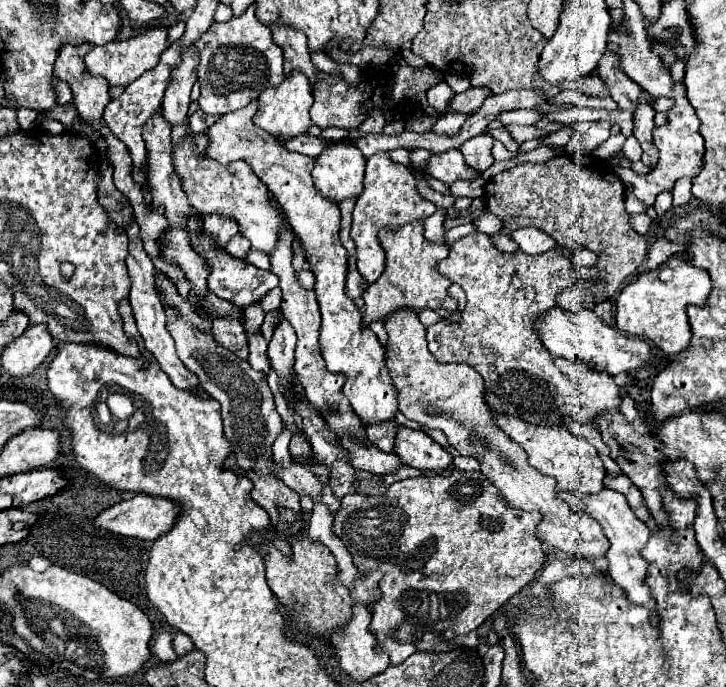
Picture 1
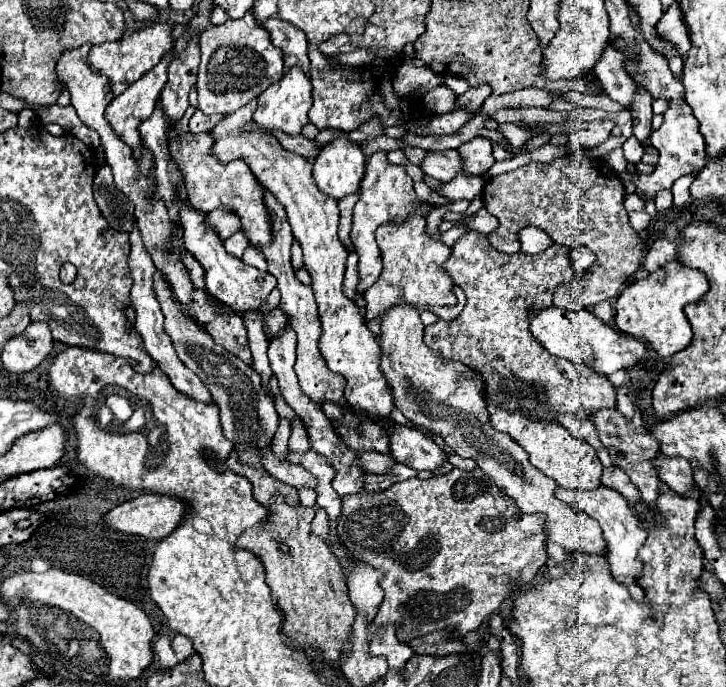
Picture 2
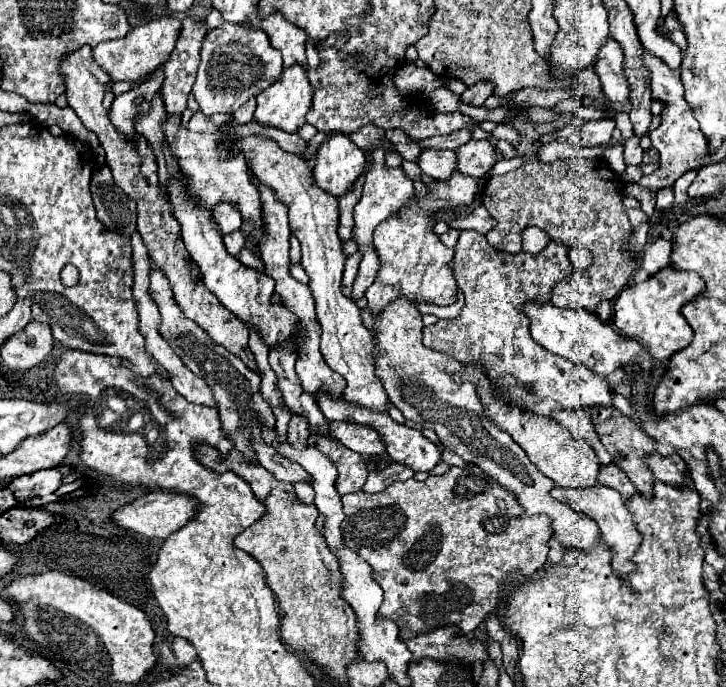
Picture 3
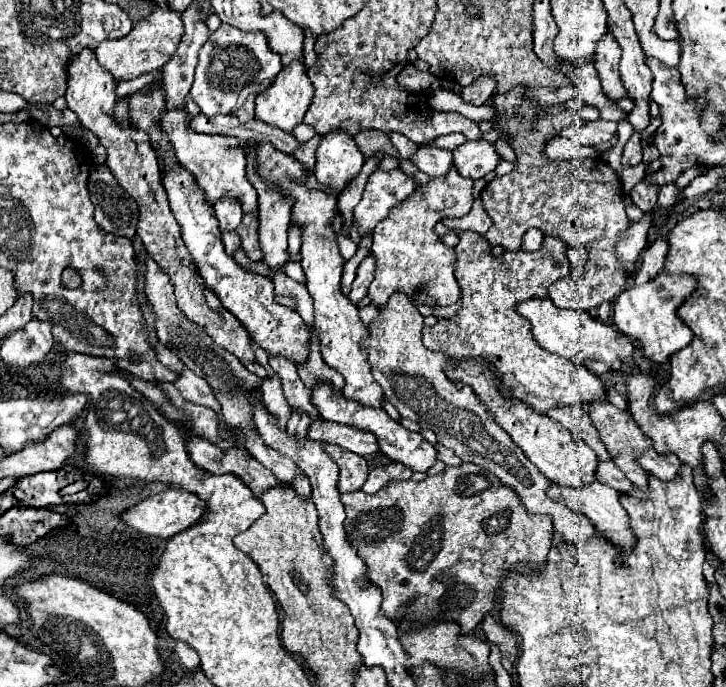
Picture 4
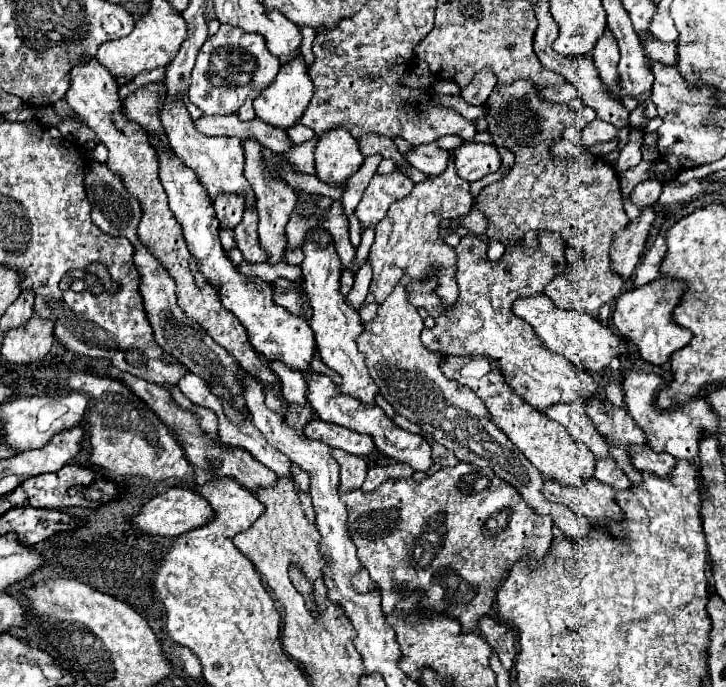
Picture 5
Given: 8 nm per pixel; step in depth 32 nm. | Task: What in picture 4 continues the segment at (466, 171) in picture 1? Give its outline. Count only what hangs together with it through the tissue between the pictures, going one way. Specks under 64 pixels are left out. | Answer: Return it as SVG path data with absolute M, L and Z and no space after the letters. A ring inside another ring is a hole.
M420 146L412 162L430 178L444 178L450 172L450 166L454 164L454 154L450 150L440 150L436 146Z

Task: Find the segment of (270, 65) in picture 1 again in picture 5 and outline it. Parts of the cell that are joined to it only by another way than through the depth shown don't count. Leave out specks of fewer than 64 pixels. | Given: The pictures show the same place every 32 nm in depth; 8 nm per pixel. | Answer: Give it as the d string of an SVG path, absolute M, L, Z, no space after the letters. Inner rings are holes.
M222 24L220 30L210 36L200 48L196 66L192 70L192 86L188 90L190 102L194 102L204 114L234 114L250 92L262 92L274 82L280 62L266 50L266 40L260 34L244 34ZM226 48L238 48L238 52L226 52Z

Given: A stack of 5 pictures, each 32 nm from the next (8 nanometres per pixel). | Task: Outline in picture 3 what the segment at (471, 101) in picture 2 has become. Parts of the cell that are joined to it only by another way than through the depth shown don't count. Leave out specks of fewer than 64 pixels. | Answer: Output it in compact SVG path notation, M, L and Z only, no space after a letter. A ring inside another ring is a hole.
M478 82L470 88L466 88L466 92L460 96L464 104L470 104L470 106L482 106L484 100L492 94L492 84L490 82Z

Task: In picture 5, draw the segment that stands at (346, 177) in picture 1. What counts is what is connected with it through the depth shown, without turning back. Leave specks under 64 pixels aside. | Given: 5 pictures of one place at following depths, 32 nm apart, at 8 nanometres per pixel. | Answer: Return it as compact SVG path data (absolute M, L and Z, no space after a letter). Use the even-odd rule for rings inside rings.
M334 128L320 136L316 146L316 176L326 184L342 186L350 174L358 172L364 156L350 132Z

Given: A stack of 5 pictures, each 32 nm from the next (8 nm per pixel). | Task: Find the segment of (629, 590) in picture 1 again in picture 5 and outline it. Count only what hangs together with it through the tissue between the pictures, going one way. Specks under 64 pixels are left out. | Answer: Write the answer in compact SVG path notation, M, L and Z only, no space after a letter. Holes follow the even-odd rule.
M592 478L582 486L562 486L556 480L546 480L544 496L552 502L564 504L576 514L586 516L592 524L602 528L610 528L612 536L624 538L624 518L622 508L614 502L616 490Z

